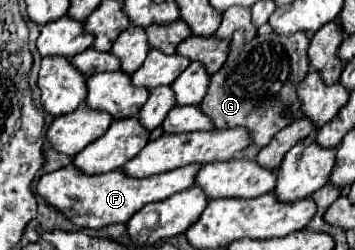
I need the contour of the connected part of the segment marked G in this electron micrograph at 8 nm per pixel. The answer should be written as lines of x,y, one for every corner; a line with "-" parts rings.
236,31
230,41
228,59
222,69
210,77
208,93
200,103
202,113
212,119
214,129
244,127
250,131
250,143
264,147
280,129
300,119
302,113
294,87
308,73
308,43
306,33
290,37
268,33
256,35
254,41
246,45
242,31

